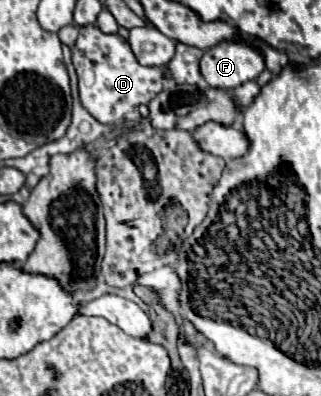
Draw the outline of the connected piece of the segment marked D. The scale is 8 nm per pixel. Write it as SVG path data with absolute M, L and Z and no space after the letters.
M99 27L81 29L79 37L73 45L73 65L79 77L79 95L81 103L97 121L119 125L123 117L133 111L137 105L147 105L161 89L161 73L165 67L143 67L135 59L129 43L125 43L119 35L105 35Z

